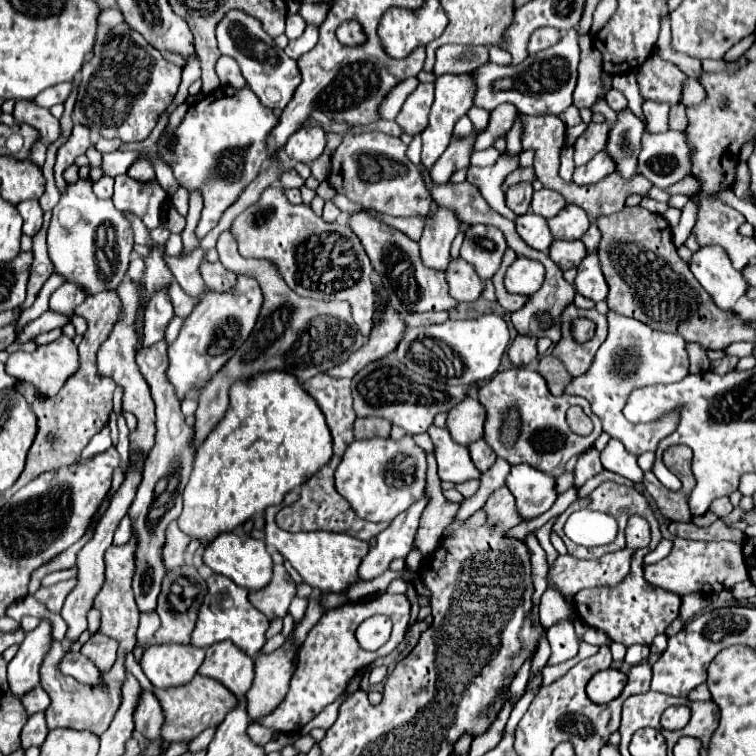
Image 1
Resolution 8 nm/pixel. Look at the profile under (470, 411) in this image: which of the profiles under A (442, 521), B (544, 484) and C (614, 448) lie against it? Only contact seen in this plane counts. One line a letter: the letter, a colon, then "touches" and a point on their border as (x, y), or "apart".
A: apart
B: apart
C: apart

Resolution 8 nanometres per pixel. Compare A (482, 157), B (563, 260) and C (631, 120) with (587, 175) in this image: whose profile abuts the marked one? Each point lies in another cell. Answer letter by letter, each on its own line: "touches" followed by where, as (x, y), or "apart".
A: apart
B: apart
C: touches (611, 159)

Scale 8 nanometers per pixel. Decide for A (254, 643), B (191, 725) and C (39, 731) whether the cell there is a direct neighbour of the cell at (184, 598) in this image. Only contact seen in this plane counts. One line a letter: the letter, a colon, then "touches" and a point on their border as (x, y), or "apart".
A: touches (199, 609)
B: apart
C: apart

